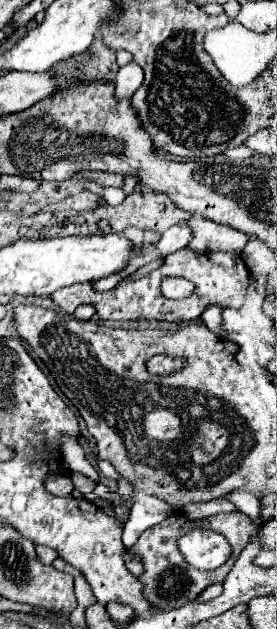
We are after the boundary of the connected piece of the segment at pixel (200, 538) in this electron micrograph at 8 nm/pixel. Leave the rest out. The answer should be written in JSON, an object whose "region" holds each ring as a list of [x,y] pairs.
{"region":[[[206,528],[188,532],[182,536],[178,546],[182,556],[186,556],[186,562],[202,570],[214,570],[230,558],[230,546],[226,544],[226,538],[218,536],[218,532],[206,532]]]}

